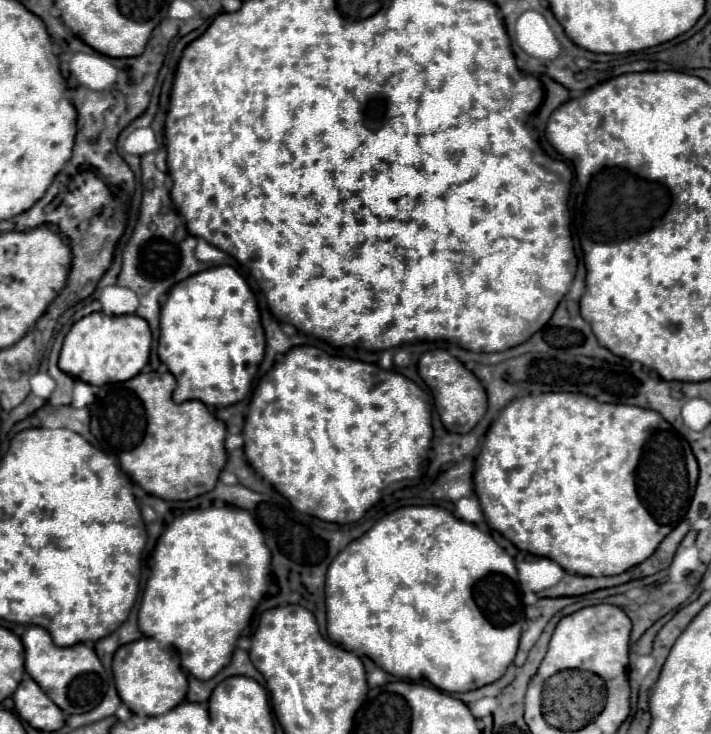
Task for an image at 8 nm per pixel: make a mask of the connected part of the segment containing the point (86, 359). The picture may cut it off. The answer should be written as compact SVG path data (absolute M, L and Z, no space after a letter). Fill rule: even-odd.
M93 312L75 322L67 332L59 356L59 368L83 382L103 386L137 376L149 360L149 350L151 330L141 316L107 316L103 312Z

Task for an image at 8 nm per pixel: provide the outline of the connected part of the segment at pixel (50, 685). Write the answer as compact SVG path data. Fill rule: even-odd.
M29 626L21 640L25 646L27 674L47 692L47 696L51 696L51 700L65 714L89 712L103 700L107 686L109 686L107 672L89 644L75 644L75 646L59 648L53 644L51 634L39 626Z

